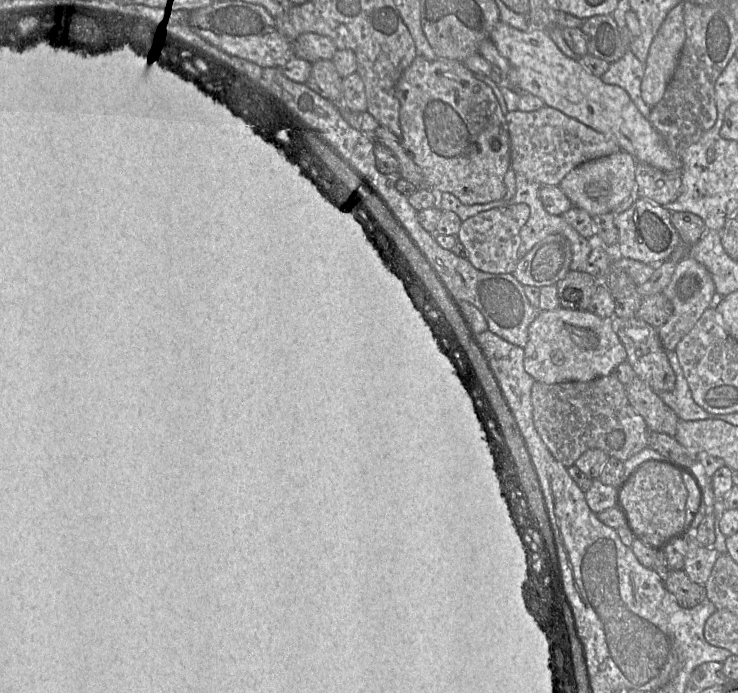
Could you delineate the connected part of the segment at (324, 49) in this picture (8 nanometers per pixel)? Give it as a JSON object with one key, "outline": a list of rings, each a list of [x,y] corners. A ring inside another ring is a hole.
{"outline":[[[311,32],[299,35],[293,42],[295,56],[311,64],[318,60],[332,60],[337,49],[330,37]]]}

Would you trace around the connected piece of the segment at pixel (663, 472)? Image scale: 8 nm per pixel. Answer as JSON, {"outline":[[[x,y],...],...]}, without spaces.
{"outline":[[[649,460],[629,477],[621,493],[621,503],[638,535],[645,542],[662,544],[686,522],[687,497],[683,477],[676,468],[663,461]]]}

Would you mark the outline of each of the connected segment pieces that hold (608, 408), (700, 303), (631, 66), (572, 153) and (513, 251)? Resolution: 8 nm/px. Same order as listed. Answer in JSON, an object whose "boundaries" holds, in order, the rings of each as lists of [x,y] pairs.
{"boundaries":[[[[613,374],[590,381],[561,382],[545,384],[535,381],[531,400],[535,427],[542,440],[555,457],[565,467],[571,467],[589,449],[601,449],[610,457],[626,461],[648,447],[649,429],[643,417],[631,406],[625,385]]],[[[686,256],[677,262],[671,281],[663,293],[673,305],[668,321],[658,329],[658,336],[666,351],[675,351],[677,344],[690,332],[708,307],[716,307],[722,296],[716,293],[713,279],[704,265]]],[[[629,47],[618,61],[609,65],[600,79],[609,85],[617,85],[624,89],[639,112],[649,119],[651,108],[641,97],[641,81],[644,75],[644,64],[630,51]]],[[[546,105],[532,112],[508,111],[505,119],[510,137],[511,168],[514,172],[523,174],[529,181],[542,186],[559,186],[562,179],[580,164],[621,150],[613,139]]],[[[525,203],[480,212],[462,221],[456,237],[468,251],[468,260],[476,269],[493,274],[513,273],[519,261],[520,231],[529,215],[530,208]]]]}

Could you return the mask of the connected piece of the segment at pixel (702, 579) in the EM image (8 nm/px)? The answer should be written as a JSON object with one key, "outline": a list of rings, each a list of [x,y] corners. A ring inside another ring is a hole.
{"outline":[[[691,534],[686,542],[687,553],[683,570],[692,582],[705,585],[719,553],[714,548],[706,548],[698,543]]]}

